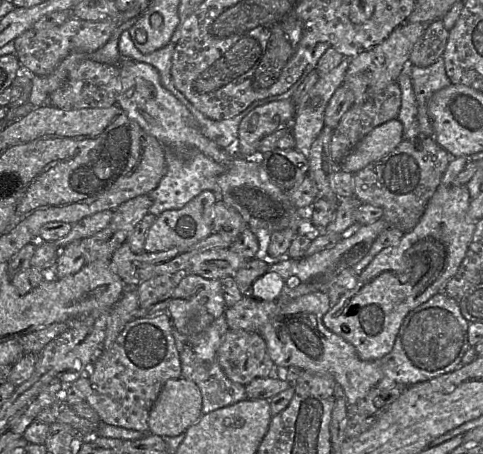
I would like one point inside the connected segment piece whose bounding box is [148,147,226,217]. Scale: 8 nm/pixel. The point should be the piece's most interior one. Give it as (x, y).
(188, 173)

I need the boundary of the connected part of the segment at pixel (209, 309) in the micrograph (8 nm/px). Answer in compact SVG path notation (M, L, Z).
M190 273L180 280L170 298L166 312L170 316L173 328L186 336L200 334L225 314L227 309L219 280L208 280Z

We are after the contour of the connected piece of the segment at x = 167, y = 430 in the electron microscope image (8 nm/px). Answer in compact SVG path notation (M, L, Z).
M184 378L169 379L150 410L148 432L160 437L176 437L184 434L202 414L198 386Z

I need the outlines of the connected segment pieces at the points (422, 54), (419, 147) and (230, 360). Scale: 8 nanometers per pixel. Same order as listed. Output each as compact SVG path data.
M441 19L428 23L412 48L409 63L418 67L428 67L435 63L443 55L448 34Z
M433 137L404 140L391 152L353 174L353 193L363 204L383 210L389 228L403 233L412 230L422 217L426 205L439 186L452 156L440 147Z
M228 330L219 348L218 361L230 381L244 386L257 378L277 376L277 367L258 333Z

